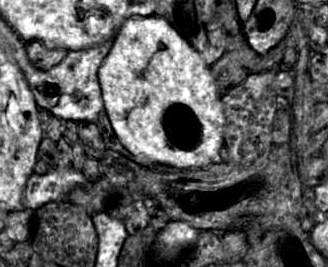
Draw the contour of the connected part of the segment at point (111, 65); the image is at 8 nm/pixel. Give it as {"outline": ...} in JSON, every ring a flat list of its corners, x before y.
{"outline":[[131,16,124,20,98,71,111,126,132,154,177,169,220,162,225,115,210,68,164,18]]}

